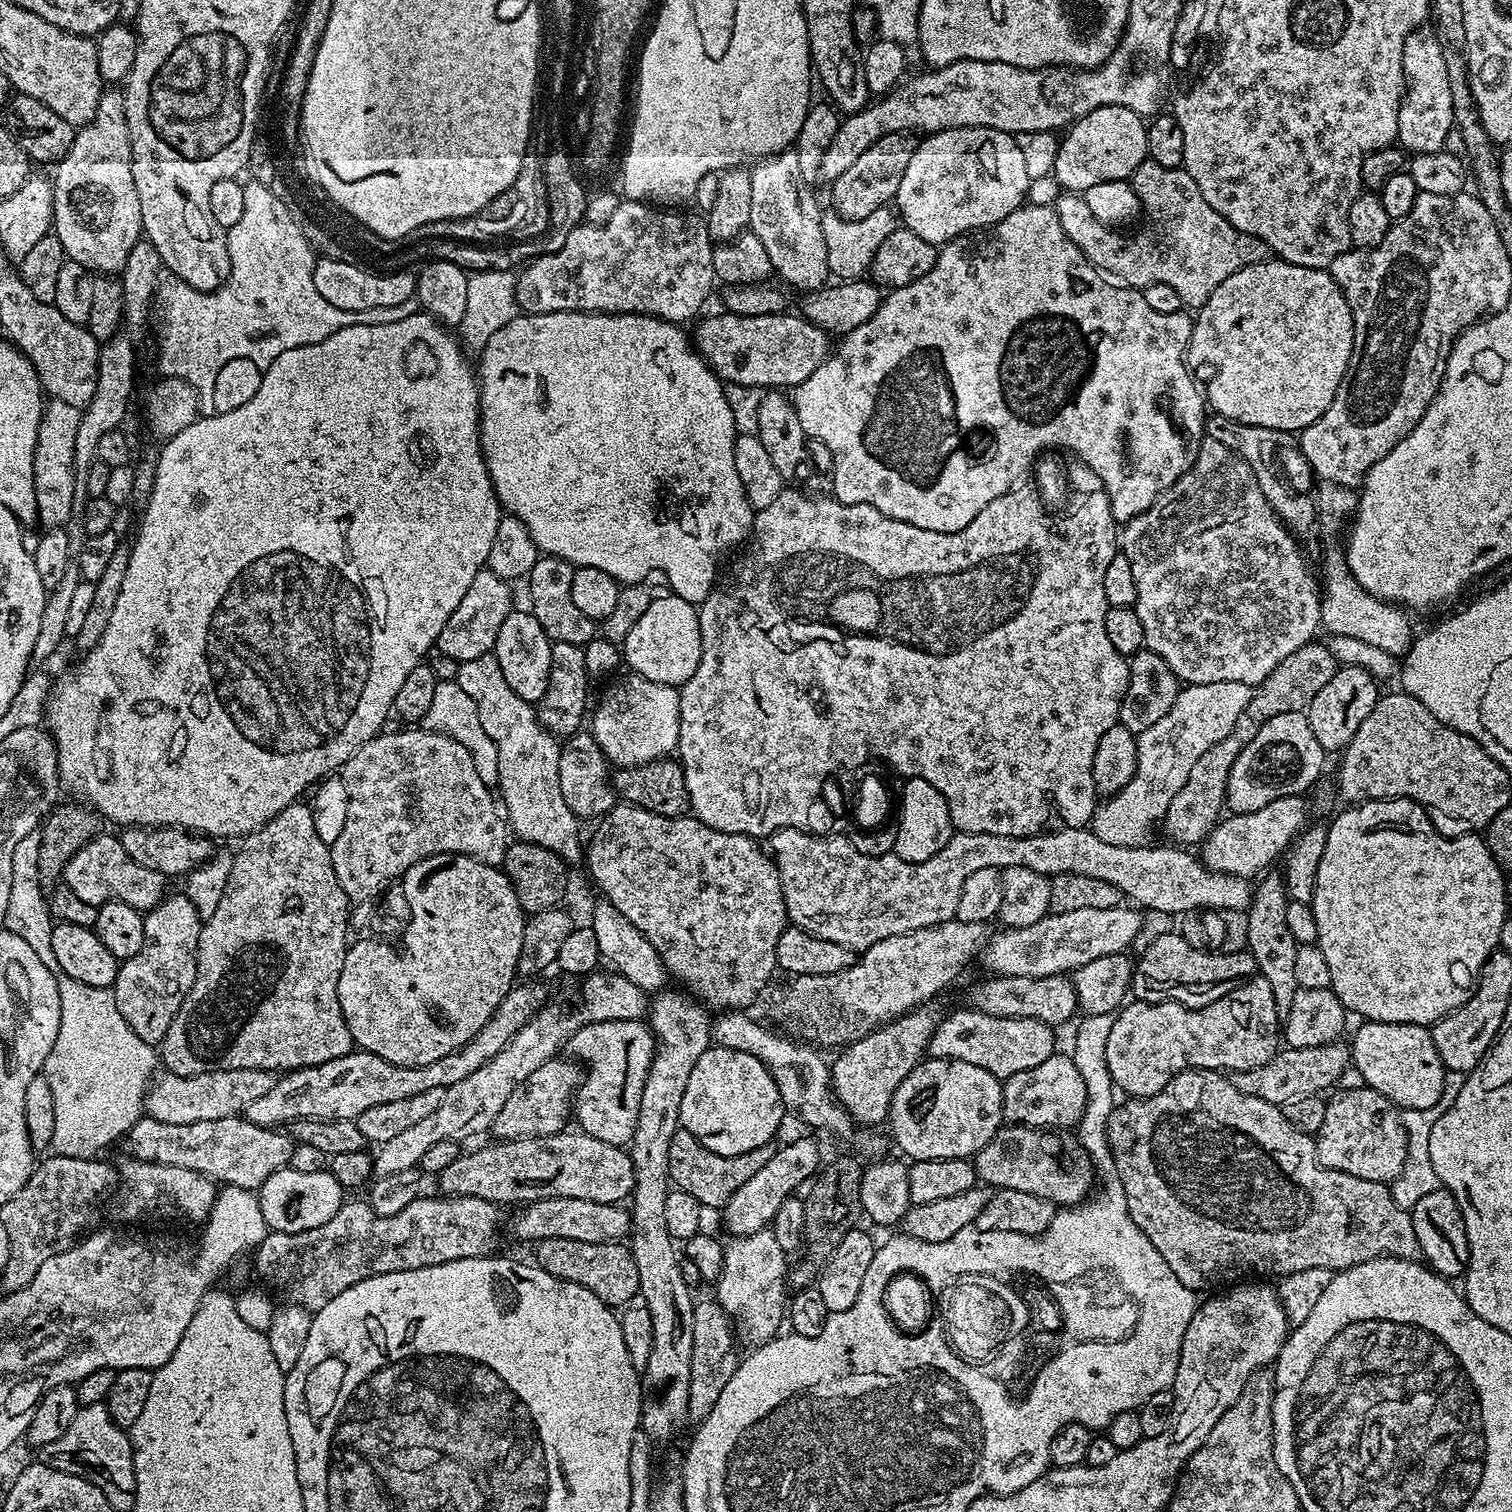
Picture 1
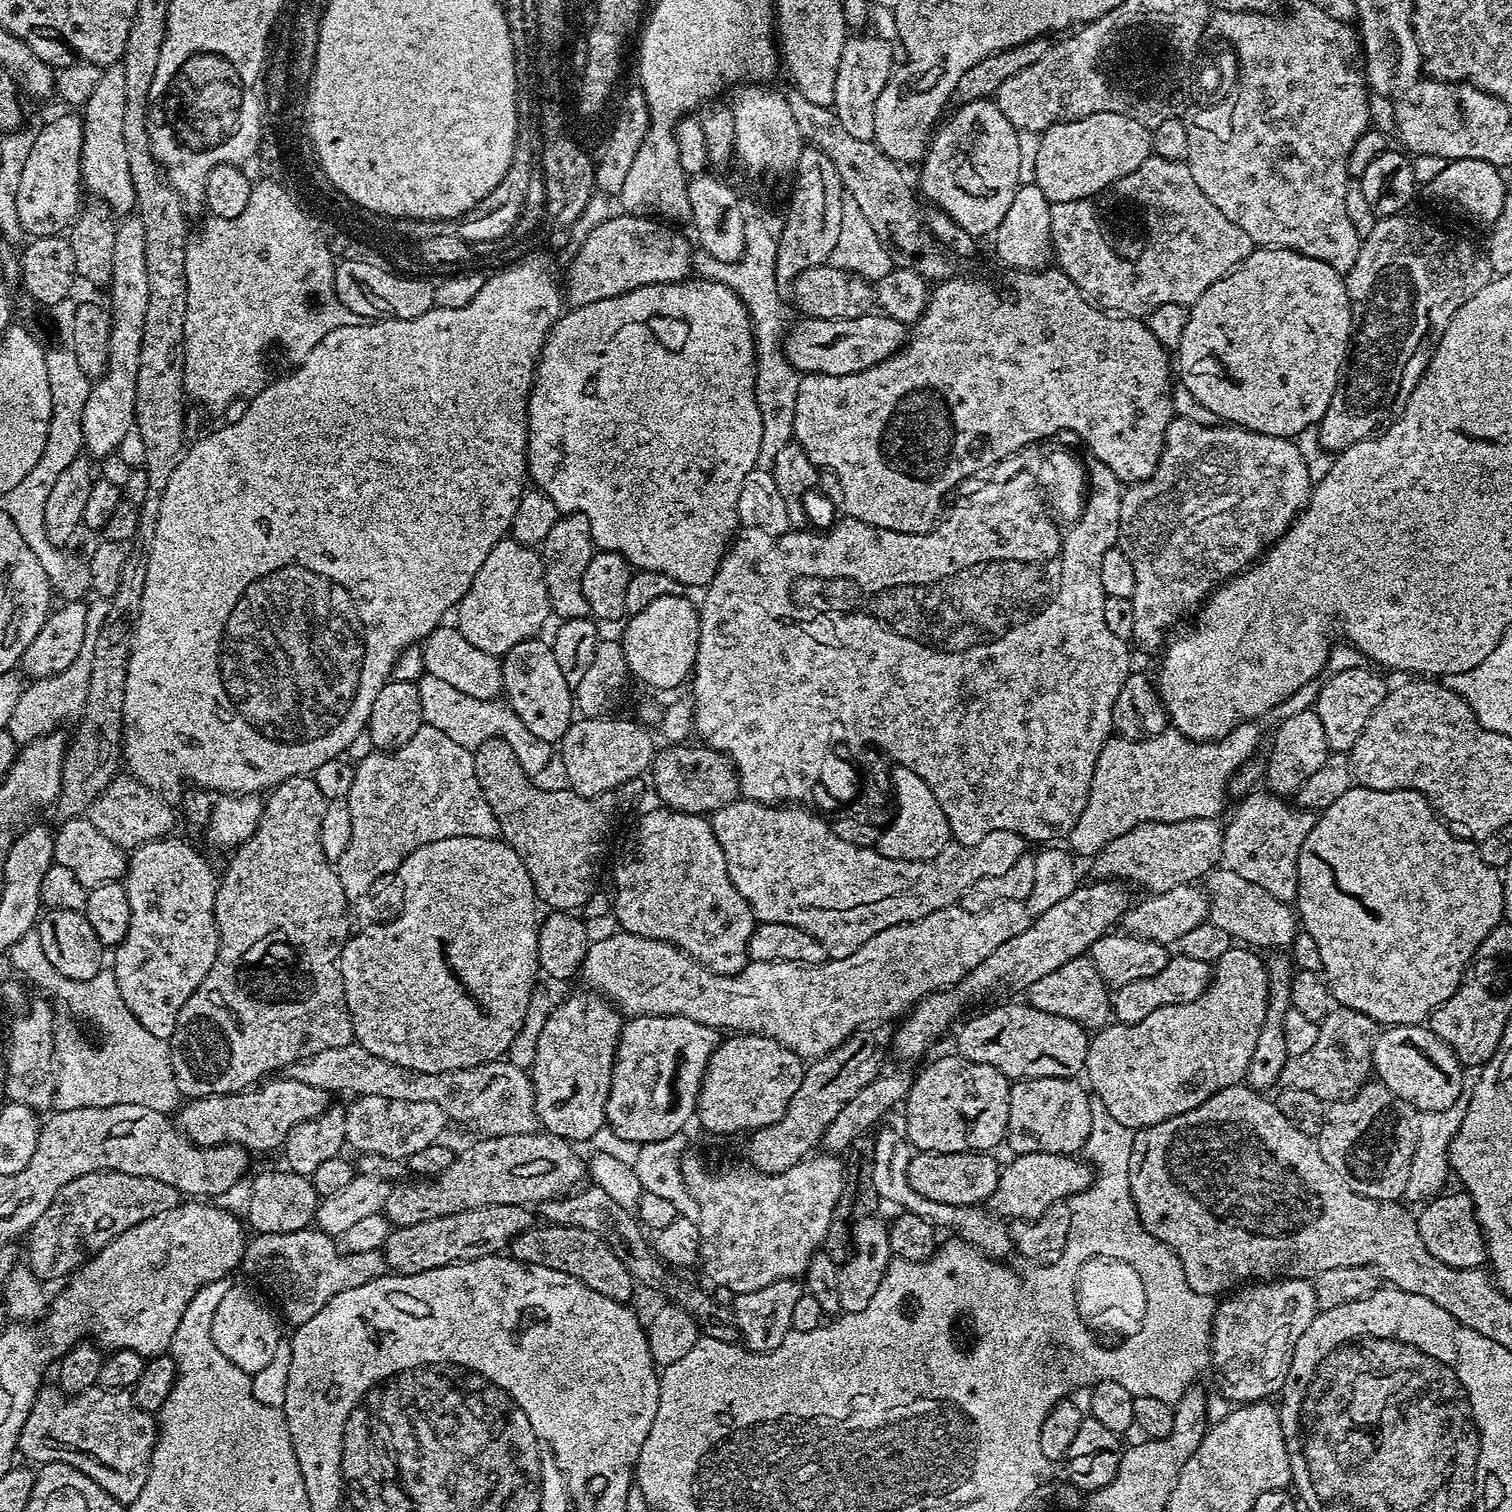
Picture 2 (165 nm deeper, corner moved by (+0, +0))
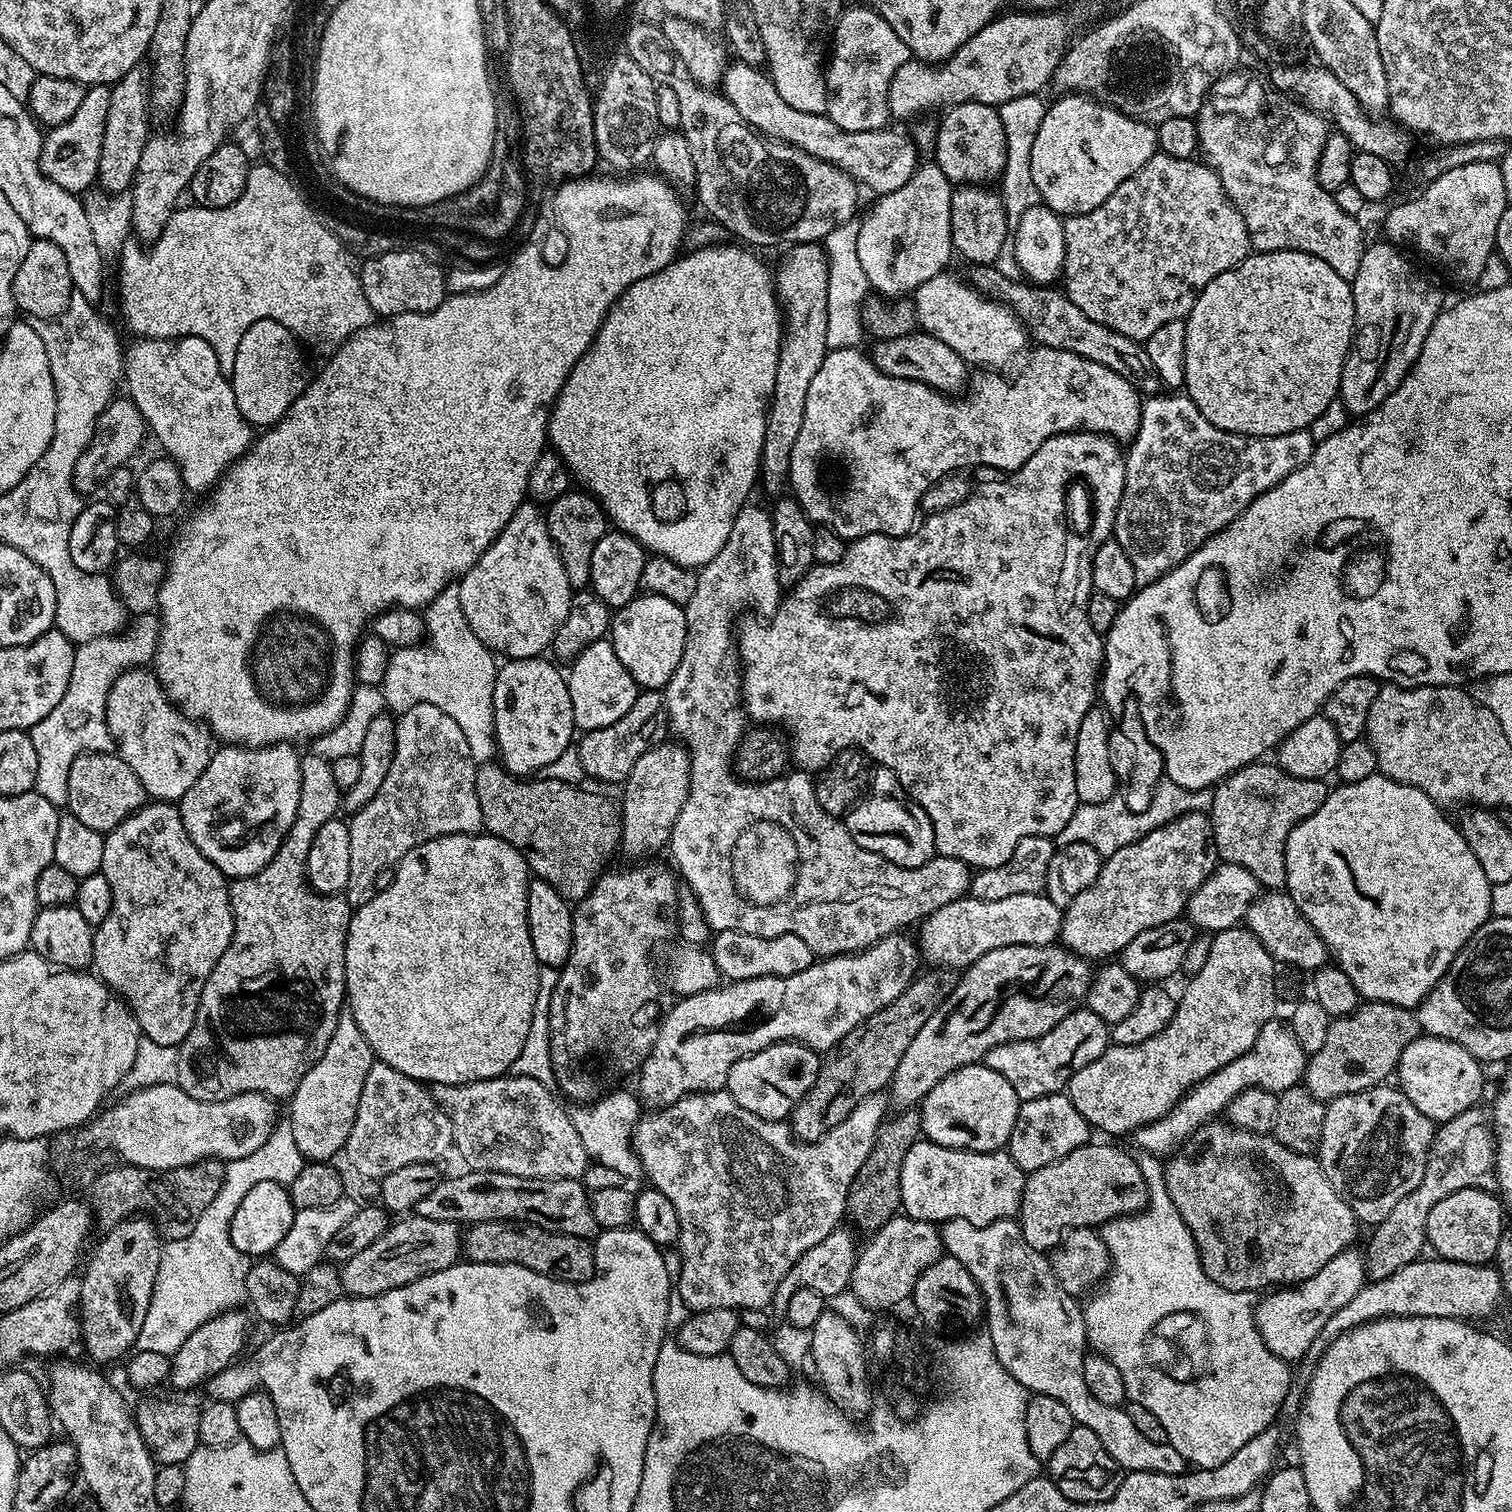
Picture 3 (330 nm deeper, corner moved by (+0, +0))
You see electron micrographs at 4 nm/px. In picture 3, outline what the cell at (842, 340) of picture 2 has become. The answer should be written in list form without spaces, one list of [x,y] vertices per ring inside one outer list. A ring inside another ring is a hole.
[[[916,330],[909,336],[889,340],[877,339],[872,345],[874,346],[872,352],[870,351],[870,359],[876,368],[886,376],[922,382],[936,389],[937,392],[945,394],[963,393],[969,383],[969,365],[954,350],[946,346],[945,342],[940,342],[930,333]]]

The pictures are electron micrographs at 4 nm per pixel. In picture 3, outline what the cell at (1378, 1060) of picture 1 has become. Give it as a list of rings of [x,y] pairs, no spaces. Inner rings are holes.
[[[1421,1034],[1416,1037],[1414,1042],[1410,1042],[1410,1046],[1406,1046],[1406,1050],[1402,1050],[1398,1069],[1398,1077],[1400,1076],[1398,1087],[1406,1094],[1406,1098],[1410,1098],[1410,1102],[1414,1102],[1414,1106],[1418,1106],[1418,1110],[1422,1110],[1422,1114],[1426,1114],[1426,1118],[1430,1118],[1434,1122],[1458,1118],[1458,1114],[1477,1107],[1481,1103],[1480,1095],[1484,1092],[1486,1081],[1480,1065],[1481,1061],[1475,1060],[1470,1054],[1470,1050],[1466,1050],[1446,1038]]]

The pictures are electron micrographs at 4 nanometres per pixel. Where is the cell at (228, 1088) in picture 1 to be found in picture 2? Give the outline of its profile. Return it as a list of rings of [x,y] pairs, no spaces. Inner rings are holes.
[[[353,1042],[322,1050],[309,1060],[294,1062],[286,1070],[286,1076],[290,1080],[306,1082],[306,1086],[321,1088],[329,1094],[349,1092],[352,1098],[377,1096],[394,1098],[394,1102],[434,1102],[442,1106],[453,1125],[465,1124],[480,1138],[526,1134],[538,1128],[532,1077],[525,1069],[509,1064],[504,1058],[457,1072],[426,1074],[386,1062],[386,1058],[378,1058],[370,1054],[370,1050]]]

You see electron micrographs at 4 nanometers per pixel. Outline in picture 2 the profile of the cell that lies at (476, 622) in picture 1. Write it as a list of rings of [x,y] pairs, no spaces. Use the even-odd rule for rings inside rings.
[[[505,538],[500,540],[490,554],[486,554],[486,562],[482,562],[482,570],[474,574],[474,582],[470,582],[470,590],[460,599],[454,609],[454,627],[470,642],[470,646],[478,646],[478,650],[486,650],[486,654],[503,658],[518,642],[539,637],[548,616],[552,612],[550,598],[546,594],[544,581],[544,564],[540,561],[537,549],[527,544],[519,544],[517,540]]]

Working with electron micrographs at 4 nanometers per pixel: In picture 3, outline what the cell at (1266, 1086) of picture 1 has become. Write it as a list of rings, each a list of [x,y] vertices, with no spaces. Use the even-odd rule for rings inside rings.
[[[1377,1000],[1361,1003],[1350,1015],[1337,1016],[1329,1023],[1322,1050],[1308,1056],[1303,1087],[1314,1094],[1314,1098],[1327,1102],[1383,1085],[1387,1081],[1384,1079],[1399,1069],[1402,1050],[1419,1035],[1420,1024],[1413,1009]]]

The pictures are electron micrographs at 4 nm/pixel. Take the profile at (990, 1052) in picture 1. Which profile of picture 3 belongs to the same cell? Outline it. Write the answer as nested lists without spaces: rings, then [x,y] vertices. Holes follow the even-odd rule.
[[[1081,1006],[1072,1012],[1054,1030],[1042,1034],[1037,1040],[1019,1040],[1006,1042],[1002,1046],[994,1046],[982,1061],[990,1070],[1002,1074],[1010,1086],[1014,1086],[1014,1094],[1018,1094],[1021,1102],[1042,1098],[1046,1094],[1064,1092],[1068,1080],[1082,1066],[1090,1066],[1094,1058],[1098,1058],[1110,1046],[1110,1025],[1098,1014],[1094,1014],[1087,1006]]]

